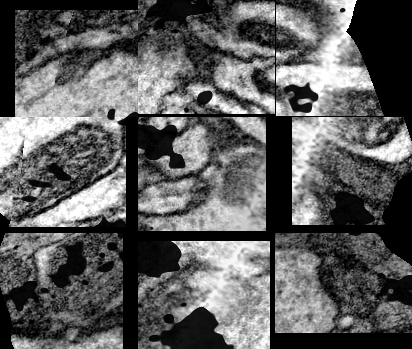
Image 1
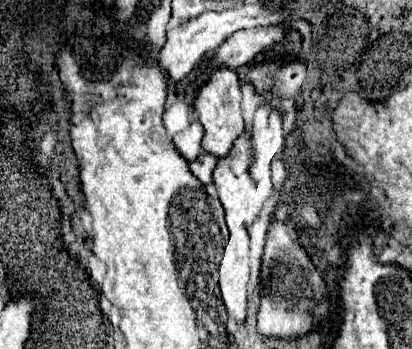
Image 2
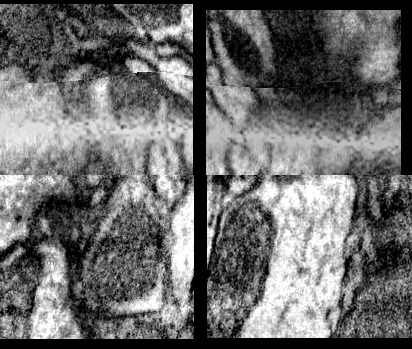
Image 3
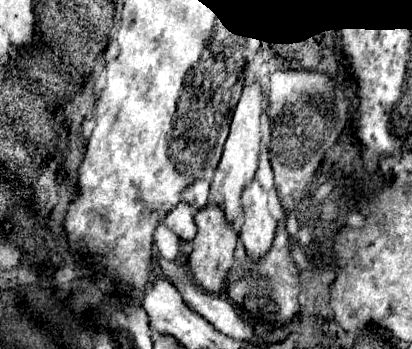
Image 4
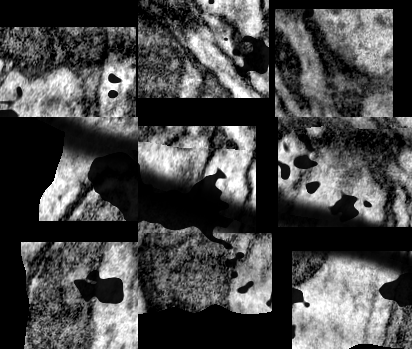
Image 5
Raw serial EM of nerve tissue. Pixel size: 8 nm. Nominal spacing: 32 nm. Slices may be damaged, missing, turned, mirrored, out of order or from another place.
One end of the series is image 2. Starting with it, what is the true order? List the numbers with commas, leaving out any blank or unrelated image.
2, 4, 3, 1, 5

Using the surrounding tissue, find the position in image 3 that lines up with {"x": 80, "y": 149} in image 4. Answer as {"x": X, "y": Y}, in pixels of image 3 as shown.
{"x": 360, "y": 214}

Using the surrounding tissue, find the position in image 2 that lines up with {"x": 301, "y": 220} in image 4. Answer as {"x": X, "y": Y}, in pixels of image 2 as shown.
{"x": 296, "y": 193}

